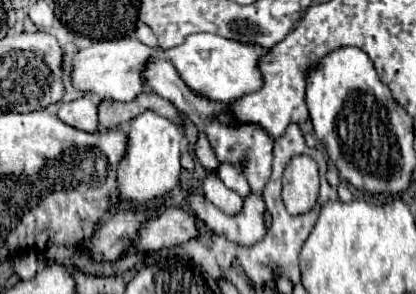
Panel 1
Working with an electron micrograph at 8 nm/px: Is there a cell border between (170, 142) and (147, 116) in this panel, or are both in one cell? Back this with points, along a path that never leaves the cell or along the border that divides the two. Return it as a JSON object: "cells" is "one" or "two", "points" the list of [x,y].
{"cells":"one","points":[[154,133]]}

